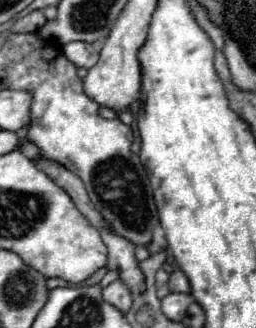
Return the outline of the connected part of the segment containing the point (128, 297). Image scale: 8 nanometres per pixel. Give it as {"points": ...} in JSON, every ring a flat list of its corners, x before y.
{"points":[[115,280,107,288,103,288,103,300,113,304,115,308,119,308,121,312,127,312,131,308,133,294,127,288,127,284,123,284,123,280]]}

